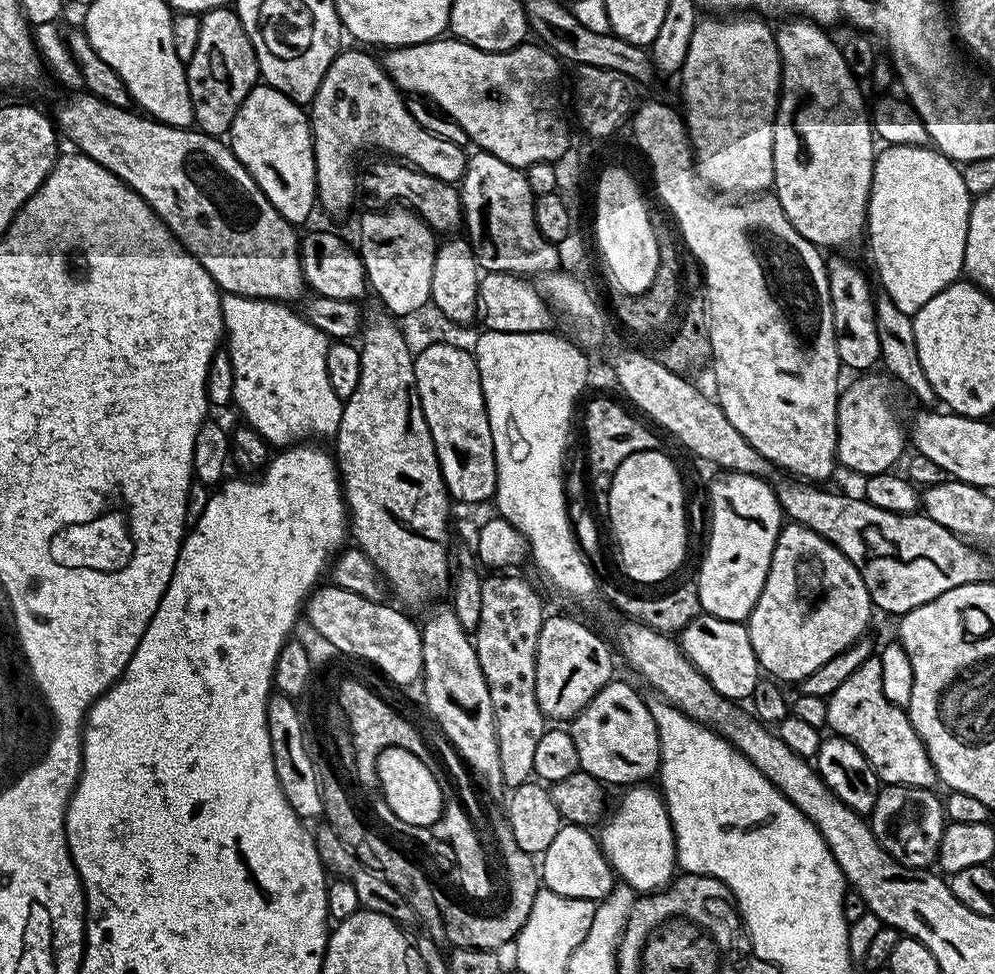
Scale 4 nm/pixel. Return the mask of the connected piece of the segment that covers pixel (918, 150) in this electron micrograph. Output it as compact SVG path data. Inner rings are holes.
M889 144L877 151L872 193L868 199L866 241L876 259L883 295L889 296L894 306L907 316L915 316L930 298L957 283L964 272L966 230L974 196L968 193L968 184L959 171L963 172L932 146Z

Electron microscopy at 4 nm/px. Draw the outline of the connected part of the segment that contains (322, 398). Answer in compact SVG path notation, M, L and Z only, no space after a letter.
M223 293L220 297L226 333L226 351L233 366L233 403L239 407L249 427L274 448L297 443L308 434L334 436L341 424L343 401L334 392L326 370L326 354L331 339L309 324L287 303Z

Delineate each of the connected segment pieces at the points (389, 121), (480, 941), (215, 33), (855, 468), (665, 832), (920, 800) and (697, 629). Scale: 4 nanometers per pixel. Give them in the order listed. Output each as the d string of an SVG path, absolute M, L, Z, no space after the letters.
M342 50L330 62L330 70L326 70L326 78L322 78L322 86L318 86L316 97L310 105L310 123L312 126L312 156L316 159L316 198L319 207L340 216L358 196L358 172L352 169L352 159L367 148L377 148L377 153L387 154L405 164L412 165L419 172L430 174L434 178L442 178L442 182L456 184L464 177L468 165L469 153L464 148L454 146L454 142L446 142L446 138L438 138L430 134L418 122L414 122L414 114L410 114L405 93L396 87L390 79L383 63L371 56L371 51L348 52Z
M496 802L488 808L488 818L492 822L492 834L498 844L500 854L508 872L508 908L496 916L476 916L446 896L442 890L437 891L435 901L438 902L439 913L442 914L443 926L446 930L448 944L455 948L473 948L497 950L502 944L515 940L526 924L537 892L542 888L541 875L531 853L523 851L514 839L505 809Z
M231 7L215 8L200 16L198 46L186 61L186 71L195 127L207 136L217 138L231 133L242 102L250 90L257 87L260 76L256 51L235 10Z
M860 374L852 385L840 393L840 405L836 411L836 458L852 472L861 472L867 478L895 469L896 463L905 455L906 428L900 425L896 412L892 409L892 388L889 377L884 374Z
M651 783L633 784L625 787L623 792L624 801L613 812L611 809L599 825L600 848L615 875L623 883L630 885L636 893L658 892L661 888L668 887L678 872L676 835L668 808L664 804L663 795Z
M884 784L878 794L878 802L874 802L874 810L870 813L872 832L880 845L908 868L928 870L937 863L946 827L946 813L944 800L936 794L930 788Z
M701 614L679 629L678 643L690 662L722 694L725 700L744 702L762 678L762 669L750 642L747 623Z

